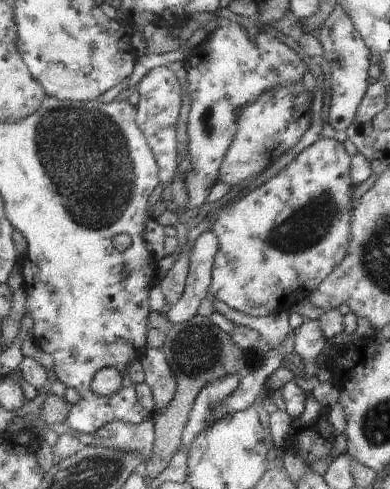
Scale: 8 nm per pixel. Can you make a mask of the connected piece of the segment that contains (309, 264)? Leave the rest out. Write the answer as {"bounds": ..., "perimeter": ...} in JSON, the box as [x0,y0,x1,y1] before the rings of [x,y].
{"bounds":[206,138,358,318],"perimeter":[[[323,138],[300,152],[260,187],[211,212],[206,219],[213,220],[210,230],[219,237],[220,251],[209,295],[240,313],[256,318],[289,312],[297,303],[310,299],[328,275],[347,258],[352,236],[352,213],[358,204],[352,200],[354,191],[356,187],[352,181],[348,151],[333,138]]]}

